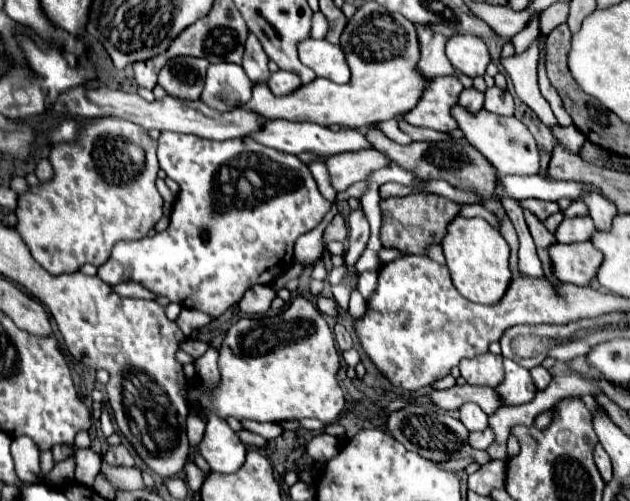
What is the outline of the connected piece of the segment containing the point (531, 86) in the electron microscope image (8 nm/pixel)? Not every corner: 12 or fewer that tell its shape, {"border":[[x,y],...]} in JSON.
{"border":[[536,42],[502,58],[518,98],[546,126],[556,126],[536,82]]}

